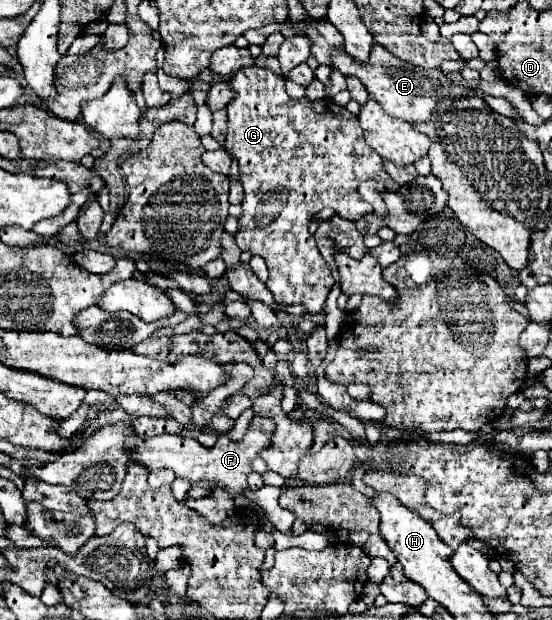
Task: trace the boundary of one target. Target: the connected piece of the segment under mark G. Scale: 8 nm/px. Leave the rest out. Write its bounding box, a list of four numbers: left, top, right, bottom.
[224,68,400,312]

